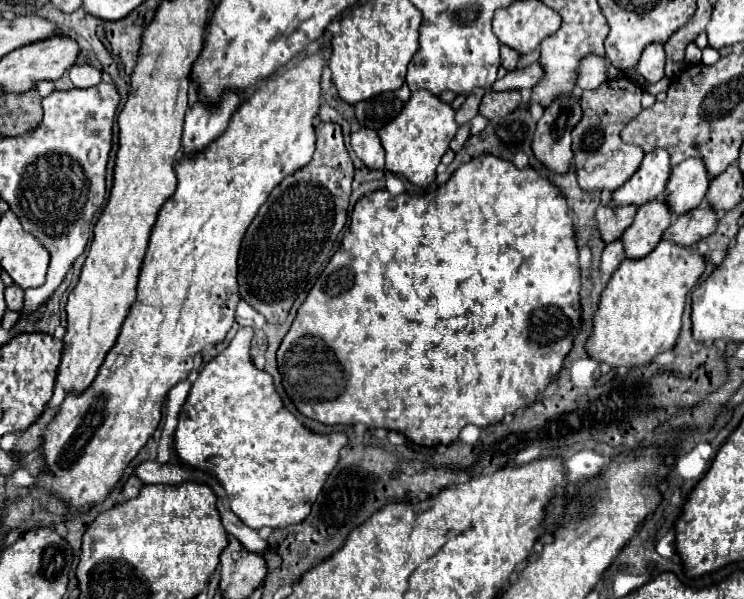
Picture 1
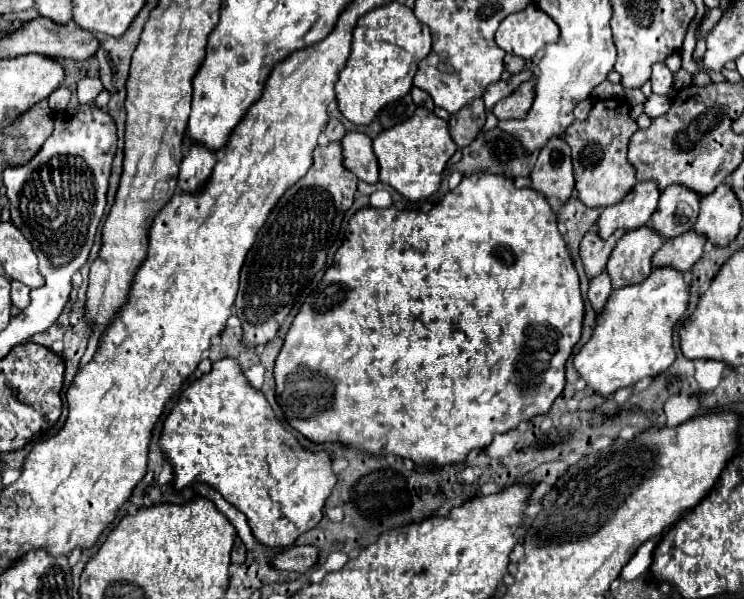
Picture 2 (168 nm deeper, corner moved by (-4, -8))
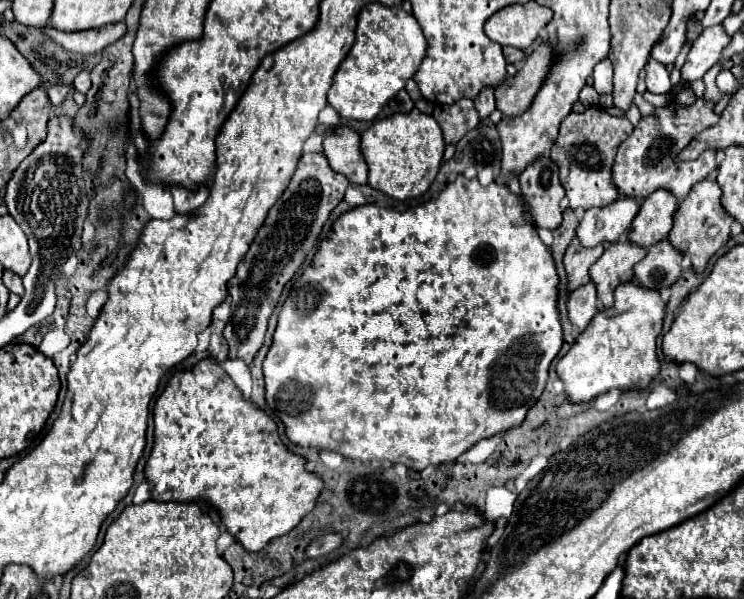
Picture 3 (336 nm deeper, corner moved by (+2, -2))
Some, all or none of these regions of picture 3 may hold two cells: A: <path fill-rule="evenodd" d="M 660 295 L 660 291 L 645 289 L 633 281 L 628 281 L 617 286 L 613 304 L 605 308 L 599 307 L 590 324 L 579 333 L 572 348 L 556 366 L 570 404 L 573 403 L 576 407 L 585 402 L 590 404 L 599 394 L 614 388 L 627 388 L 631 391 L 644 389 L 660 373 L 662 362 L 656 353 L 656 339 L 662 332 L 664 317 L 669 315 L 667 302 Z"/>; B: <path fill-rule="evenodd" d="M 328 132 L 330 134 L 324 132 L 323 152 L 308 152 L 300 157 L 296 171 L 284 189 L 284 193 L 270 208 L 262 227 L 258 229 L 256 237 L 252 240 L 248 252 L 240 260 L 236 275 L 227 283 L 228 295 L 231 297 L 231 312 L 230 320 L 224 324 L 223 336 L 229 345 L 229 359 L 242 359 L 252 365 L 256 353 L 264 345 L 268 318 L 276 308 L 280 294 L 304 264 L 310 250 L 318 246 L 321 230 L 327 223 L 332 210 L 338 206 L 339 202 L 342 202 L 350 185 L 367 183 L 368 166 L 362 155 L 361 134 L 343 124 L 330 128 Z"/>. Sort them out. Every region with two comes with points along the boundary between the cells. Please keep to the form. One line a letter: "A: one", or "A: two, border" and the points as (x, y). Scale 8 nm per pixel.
A: one
B: two, border (323, 152), (329, 165), (335, 171), (342, 174), (351, 184)

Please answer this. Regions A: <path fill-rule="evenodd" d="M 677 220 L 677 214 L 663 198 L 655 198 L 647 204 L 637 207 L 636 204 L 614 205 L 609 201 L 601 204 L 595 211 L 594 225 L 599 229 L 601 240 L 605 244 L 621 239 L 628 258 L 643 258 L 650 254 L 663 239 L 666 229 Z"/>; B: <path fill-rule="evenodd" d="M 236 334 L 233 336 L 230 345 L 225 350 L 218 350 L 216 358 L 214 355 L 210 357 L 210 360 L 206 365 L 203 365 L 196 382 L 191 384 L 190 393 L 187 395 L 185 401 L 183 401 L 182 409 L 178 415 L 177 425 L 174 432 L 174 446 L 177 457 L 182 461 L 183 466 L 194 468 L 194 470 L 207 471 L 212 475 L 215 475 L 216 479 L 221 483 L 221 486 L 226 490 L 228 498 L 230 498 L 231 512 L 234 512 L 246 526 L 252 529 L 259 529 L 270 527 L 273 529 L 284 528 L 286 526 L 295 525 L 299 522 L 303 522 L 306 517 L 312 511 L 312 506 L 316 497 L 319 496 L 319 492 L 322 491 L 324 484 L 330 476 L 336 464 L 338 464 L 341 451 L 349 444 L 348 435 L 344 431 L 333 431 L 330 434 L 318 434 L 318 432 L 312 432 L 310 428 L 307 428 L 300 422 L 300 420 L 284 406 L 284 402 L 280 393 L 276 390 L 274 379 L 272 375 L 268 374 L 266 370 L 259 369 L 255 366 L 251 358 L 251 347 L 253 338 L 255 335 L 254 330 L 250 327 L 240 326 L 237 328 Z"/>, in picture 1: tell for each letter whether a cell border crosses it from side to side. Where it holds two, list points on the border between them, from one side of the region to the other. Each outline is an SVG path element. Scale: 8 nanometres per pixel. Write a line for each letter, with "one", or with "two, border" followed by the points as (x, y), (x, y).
A: two, border (638, 207), (633, 221), (621, 234), (621, 238)
B: one

